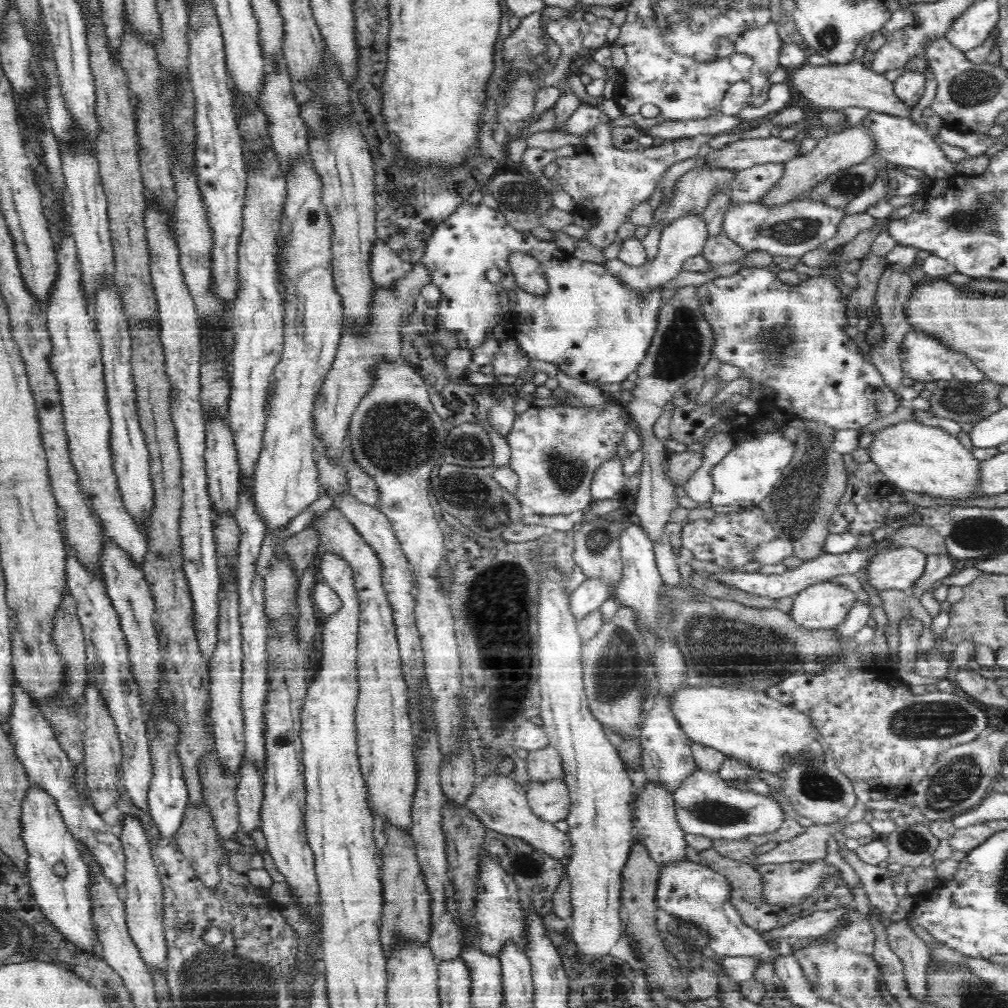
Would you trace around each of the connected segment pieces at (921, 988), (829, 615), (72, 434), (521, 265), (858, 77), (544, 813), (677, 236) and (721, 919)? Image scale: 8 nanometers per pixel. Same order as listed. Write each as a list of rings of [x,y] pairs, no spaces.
[[[908,919],[892,921],[886,927],[887,941],[894,952],[905,964],[907,987],[918,997],[927,992],[926,966],[930,960],[930,950],[926,942],[914,933]]]
[[[837,579],[820,582],[794,597],[789,614],[808,629],[832,629],[858,604],[858,594]]]
[[[69,238],[62,240],[60,257],[60,280],[56,292],[52,294],[52,302],[48,306],[47,330],[53,344],[52,368],[56,373],[61,403],[66,419],[66,431],[70,441],[70,458],[79,476],[79,485],[85,494],[96,495],[91,507],[98,509],[101,524],[106,535],[114,537],[114,541],[128,551],[134,553],[134,559],[141,564],[147,551],[147,535],[144,535],[131,524],[119,500],[116,477],[112,471],[109,457],[108,441],[111,433],[111,418],[108,412],[107,386],[104,380],[102,341],[99,338],[97,325],[94,325],[87,313],[82,296],[79,262],[75,244]]]
[[[522,249],[513,250],[506,257],[506,264],[520,290],[532,296],[550,294],[550,281],[538,257]]]
[[[861,61],[822,66],[812,66],[806,63],[801,68],[794,69],[787,83],[794,91],[807,99],[809,108],[817,112],[823,109],[865,108],[866,111],[882,112],[898,118],[911,119],[916,110],[916,104],[906,101],[894,91],[894,82],[888,80],[886,74],[864,67]]]
[[[556,778],[545,783],[532,780],[526,789],[530,811],[538,819],[552,825],[568,820],[573,801],[563,779]]]
[[[696,207],[682,211],[677,217],[674,217],[667,224],[667,227],[662,232],[662,240],[659,244],[658,258],[654,258],[652,264],[644,264],[640,268],[632,268],[620,259],[606,261],[604,265],[614,273],[618,273],[622,277],[622,281],[638,287],[638,289],[645,289],[650,285],[664,286],[666,282],[670,281],[678,272],[680,272],[680,263],[687,258],[700,255],[704,241],[709,237],[708,221],[704,219],[703,211],[696,211]]]
[[[674,858],[660,865],[657,882],[658,908],[675,920],[699,928],[707,934],[707,944],[720,956],[763,956],[765,962],[771,963],[779,951],[770,950],[763,941],[761,932],[746,924],[744,917],[730,902],[733,898],[733,887],[730,880],[716,870],[692,862],[687,858]]]

